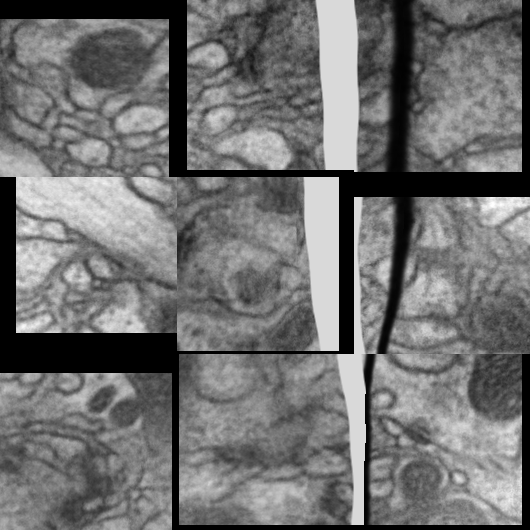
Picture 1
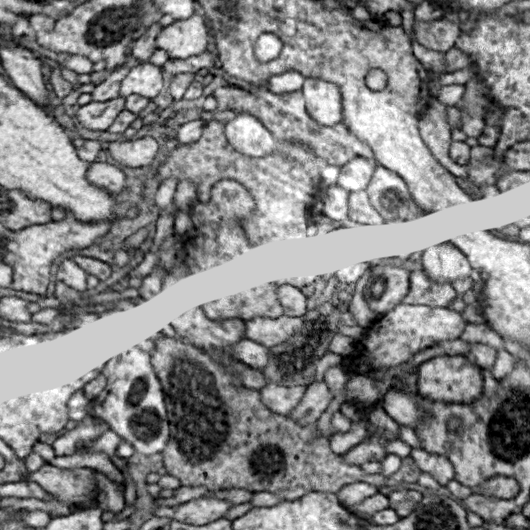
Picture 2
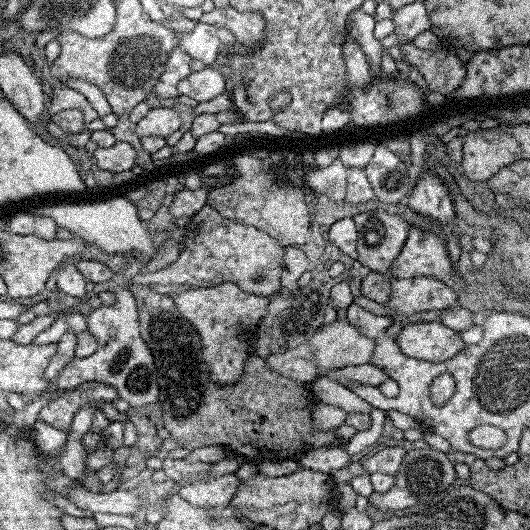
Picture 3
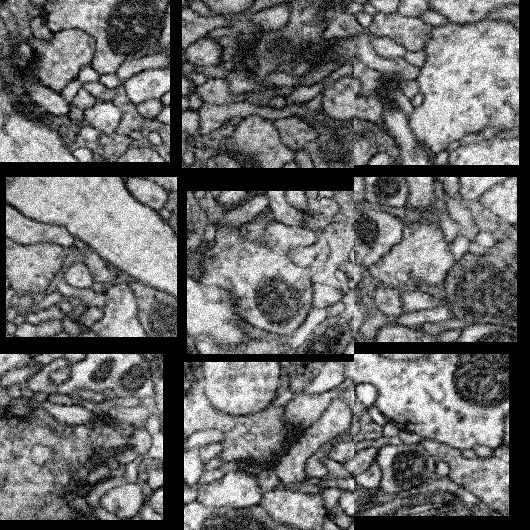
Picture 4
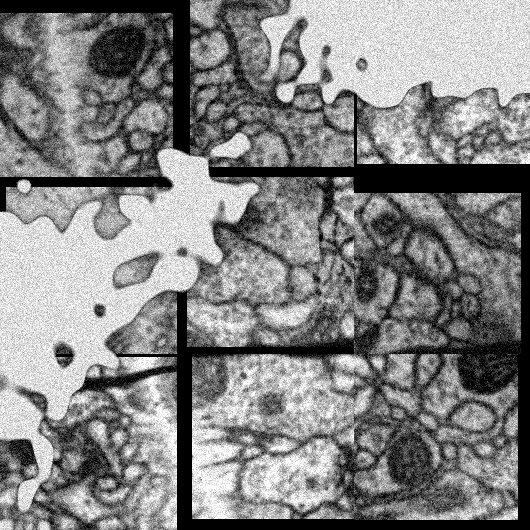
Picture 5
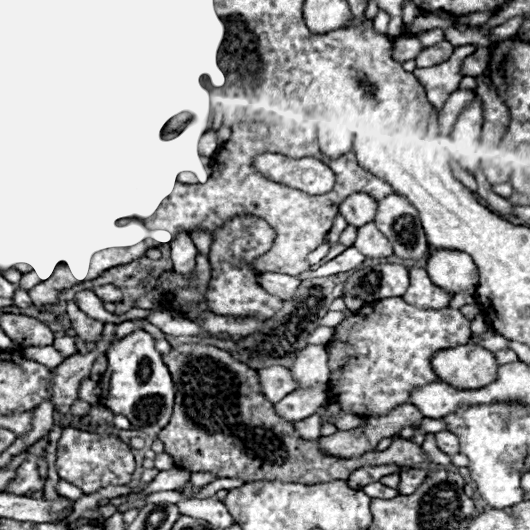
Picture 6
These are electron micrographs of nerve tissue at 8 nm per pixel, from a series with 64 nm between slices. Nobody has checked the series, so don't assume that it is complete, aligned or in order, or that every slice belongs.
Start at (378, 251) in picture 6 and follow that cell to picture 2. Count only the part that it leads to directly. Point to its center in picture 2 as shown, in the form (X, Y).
(360, 211)

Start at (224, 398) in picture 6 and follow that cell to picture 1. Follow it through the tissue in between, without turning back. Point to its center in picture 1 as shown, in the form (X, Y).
(250, 428)

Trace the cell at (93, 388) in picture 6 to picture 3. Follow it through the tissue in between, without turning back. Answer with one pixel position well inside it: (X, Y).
(66, 348)

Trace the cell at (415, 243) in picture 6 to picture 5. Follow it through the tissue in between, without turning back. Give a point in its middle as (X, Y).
(384, 221)

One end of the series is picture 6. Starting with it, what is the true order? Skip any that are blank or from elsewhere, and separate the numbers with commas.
6, 2, 5, 3, 1, 4

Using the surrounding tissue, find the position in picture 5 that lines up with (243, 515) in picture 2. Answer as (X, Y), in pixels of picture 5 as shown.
(246, 460)

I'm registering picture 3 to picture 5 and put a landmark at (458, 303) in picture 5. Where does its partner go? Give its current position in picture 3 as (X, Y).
(464, 263)

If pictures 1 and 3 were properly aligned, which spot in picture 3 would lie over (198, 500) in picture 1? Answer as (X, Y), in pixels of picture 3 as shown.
(214, 497)

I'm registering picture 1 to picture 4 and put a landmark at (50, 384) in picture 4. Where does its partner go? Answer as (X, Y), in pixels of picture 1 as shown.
(45, 415)

